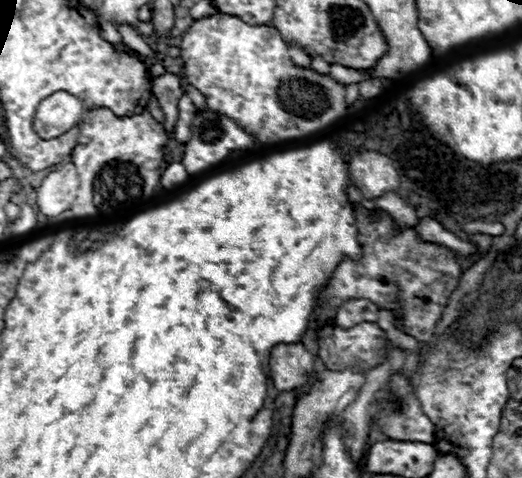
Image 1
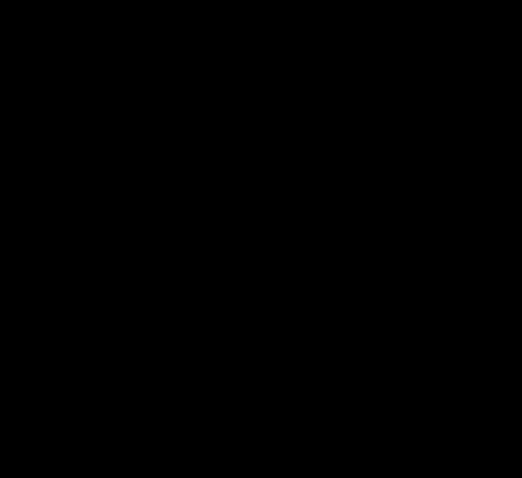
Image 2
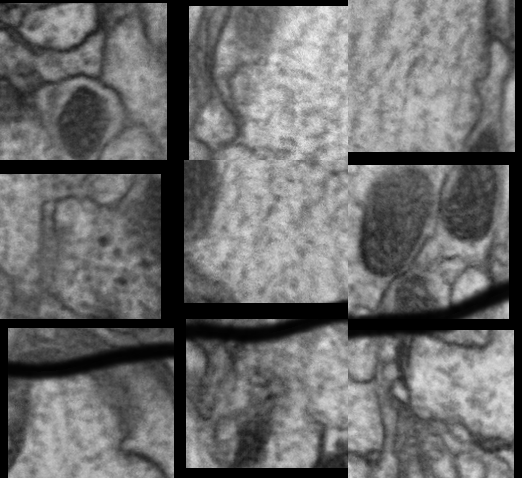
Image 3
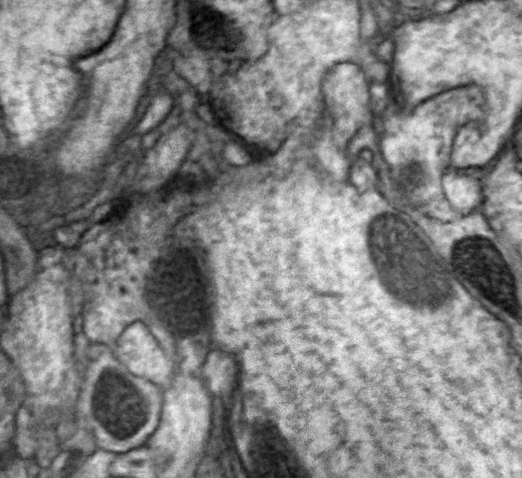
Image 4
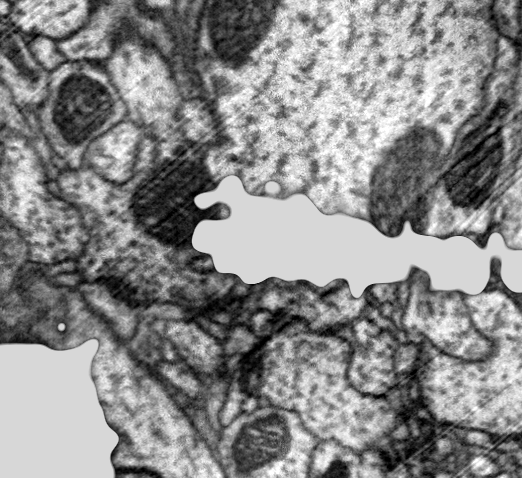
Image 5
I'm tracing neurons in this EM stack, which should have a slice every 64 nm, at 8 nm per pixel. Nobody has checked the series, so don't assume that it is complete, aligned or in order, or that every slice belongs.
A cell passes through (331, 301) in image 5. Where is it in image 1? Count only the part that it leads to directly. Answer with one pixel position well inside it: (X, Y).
(213, 135)

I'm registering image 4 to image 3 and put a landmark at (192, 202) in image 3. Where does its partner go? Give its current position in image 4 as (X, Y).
(181, 282)

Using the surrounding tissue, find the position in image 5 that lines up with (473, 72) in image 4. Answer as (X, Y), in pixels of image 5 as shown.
(490, 371)

